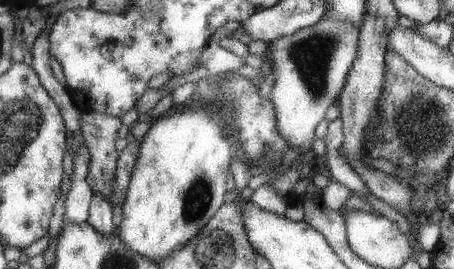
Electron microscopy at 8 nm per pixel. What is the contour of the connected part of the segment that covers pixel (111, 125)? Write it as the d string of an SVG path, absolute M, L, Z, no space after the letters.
M87 111L81 118L81 128L87 148L90 149L90 172L87 176L95 194L110 201L114 194L114 180L121 152L116 148L116 139L122 122L120 118Z

